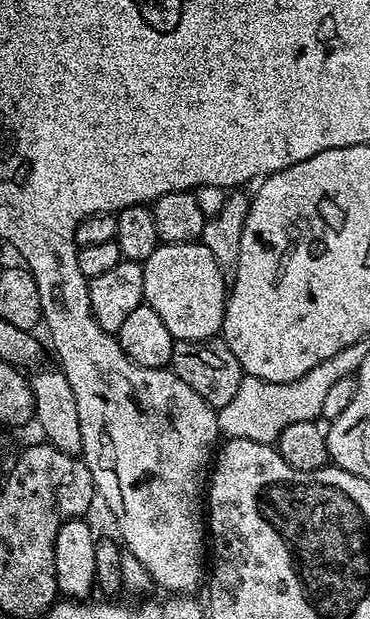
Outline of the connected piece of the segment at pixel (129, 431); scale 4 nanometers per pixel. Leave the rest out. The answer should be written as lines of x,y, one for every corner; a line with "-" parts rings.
77,257
73,263
55,263
32,274
39,287
41,320
44,328
49,328
57,352
56,364
67,383
71,383
71,391
75,391
75,407
79,407
79,427
83,431
81,453
93,476
96,496
100,500
102,497
113,512
128,556
153,576
154,583
162,585
169,595
192,594
200,581
202,584
201,568
207,565
206,550
201,550
207,545
207,513
203,508
203,477
197,472
205,464
206,468
214,456
219,438
217,414
173,374
172,368
148,369
135,364
121,350
116,336
102,331
91,311
89,278
79,271

